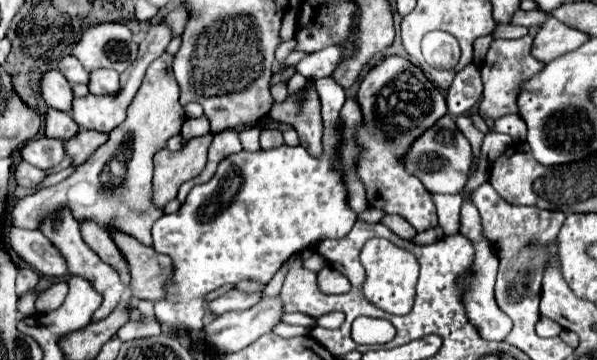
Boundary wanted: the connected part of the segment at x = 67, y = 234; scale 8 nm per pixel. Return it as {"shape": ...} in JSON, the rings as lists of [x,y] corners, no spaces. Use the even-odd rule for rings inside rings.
{"shape":[[[61,213],[61,217],[55,217],[53,221],[45,221],[45,229],[41,229],[41,231],[57,245],[57,249],[61,249],[63,257],[67,257],[69,273],[81,275],[83,279],[87,279],[87,281],[103,295],[103,303],[101,303],[101,307],[95,311],[93,321],[95,321],[95,319],[99,321],[99,319],[107,317],[107,315],[117,307],[117,303],[121,301],[121,297],[123,297],[125,291],[127,291],[127,285],[121,281],[121,275],[119,275],[113,267],[109,267],[107,263],[103,263],[103,261],[97,257],[97,253],[83,241],[81,231],[79,231],[79,225],[77,225],[77,221],[73,221],[73,217],[69,217],[69,213]]]}

